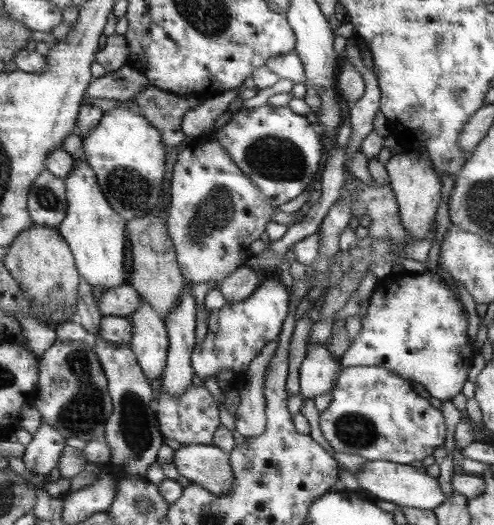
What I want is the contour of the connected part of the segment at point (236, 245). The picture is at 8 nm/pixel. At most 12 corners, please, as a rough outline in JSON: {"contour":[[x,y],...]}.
{"contour":[[213,139],[173,164],[183,279],[219,284],[275,208]]}

